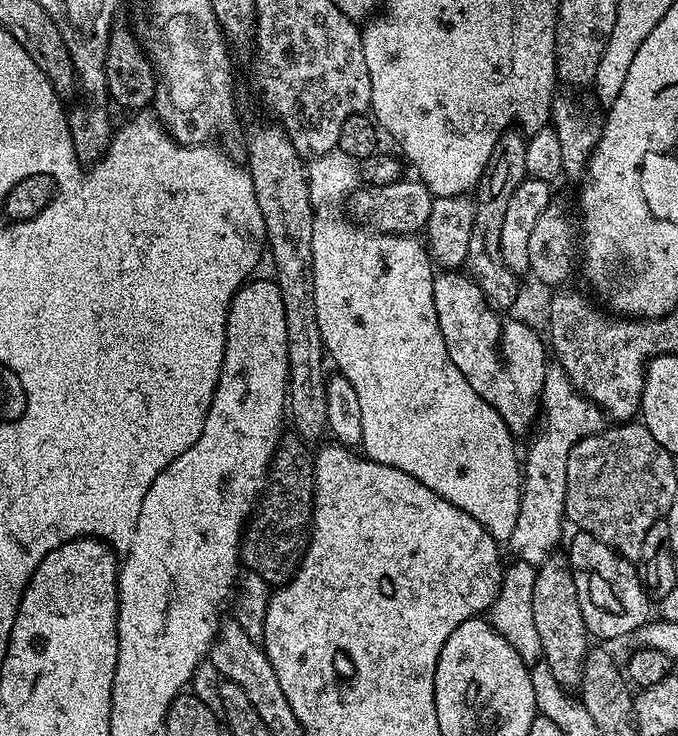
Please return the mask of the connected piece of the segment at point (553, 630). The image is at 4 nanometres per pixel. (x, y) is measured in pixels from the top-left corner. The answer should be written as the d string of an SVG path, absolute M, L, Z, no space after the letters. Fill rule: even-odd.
M549 558L539 565L534 578L534 626L538 626L538 638L542 638L543 663L554 670L560 685L569 690L580 687L584 657L590 651L590 633L582 618L582 606L578 602L578 586L574 586L572 570L563 559Z

